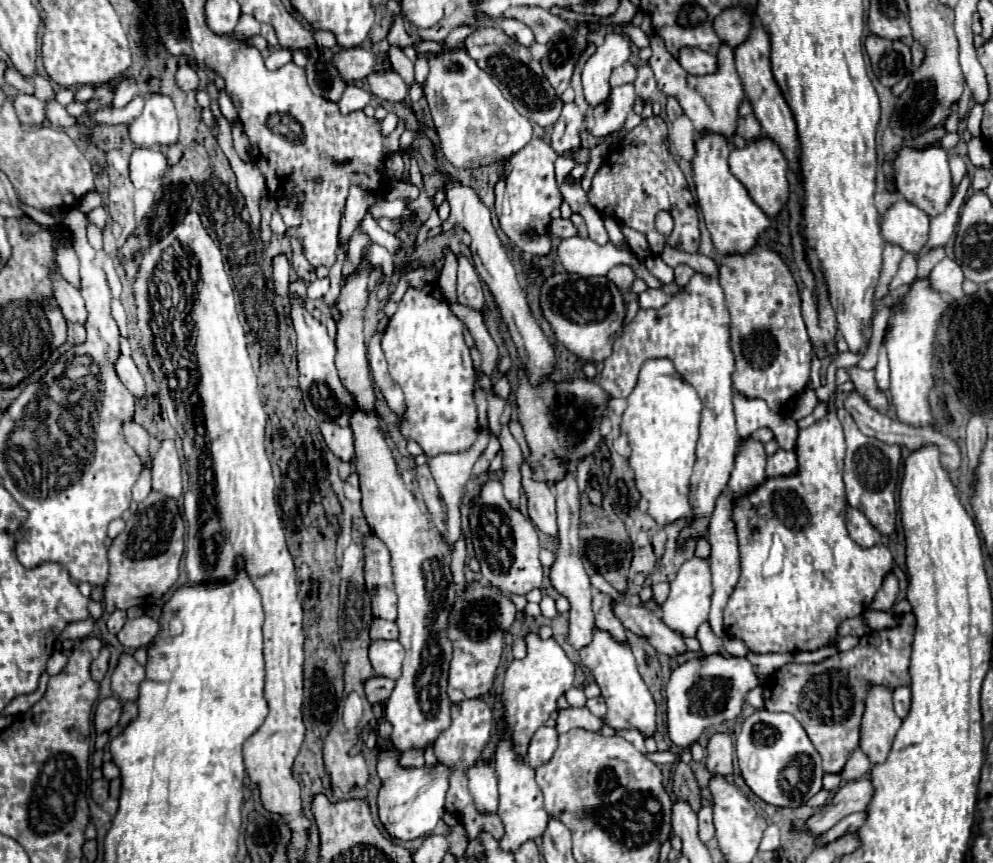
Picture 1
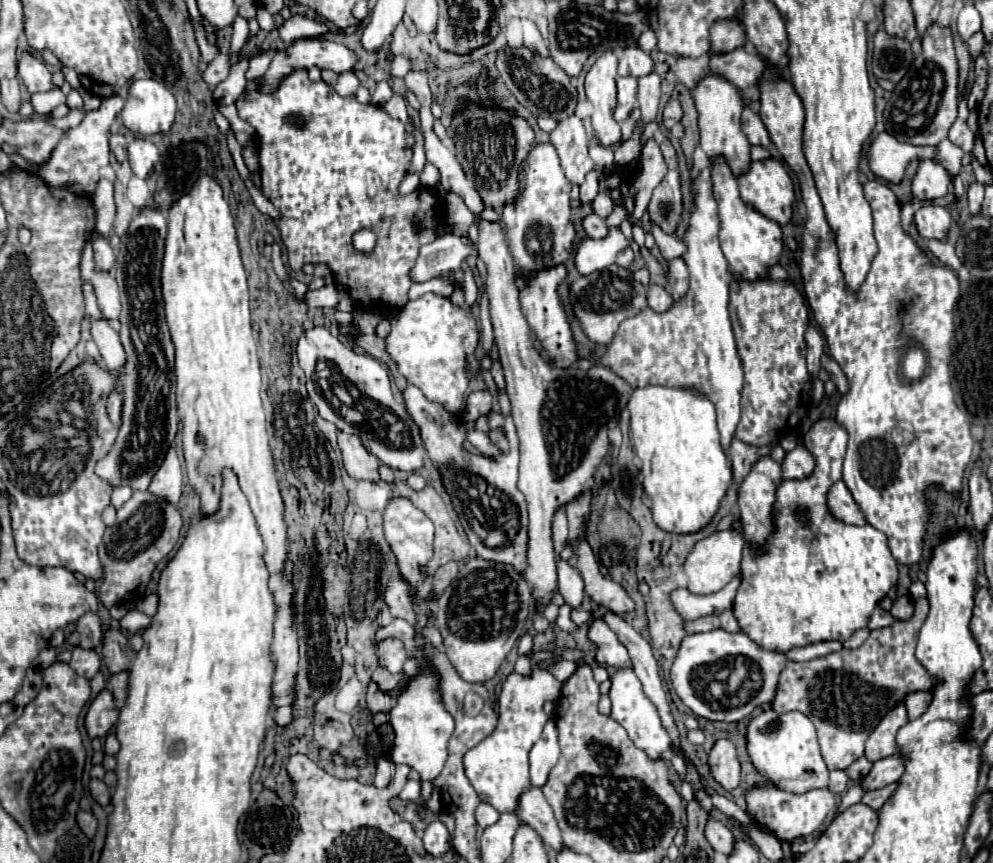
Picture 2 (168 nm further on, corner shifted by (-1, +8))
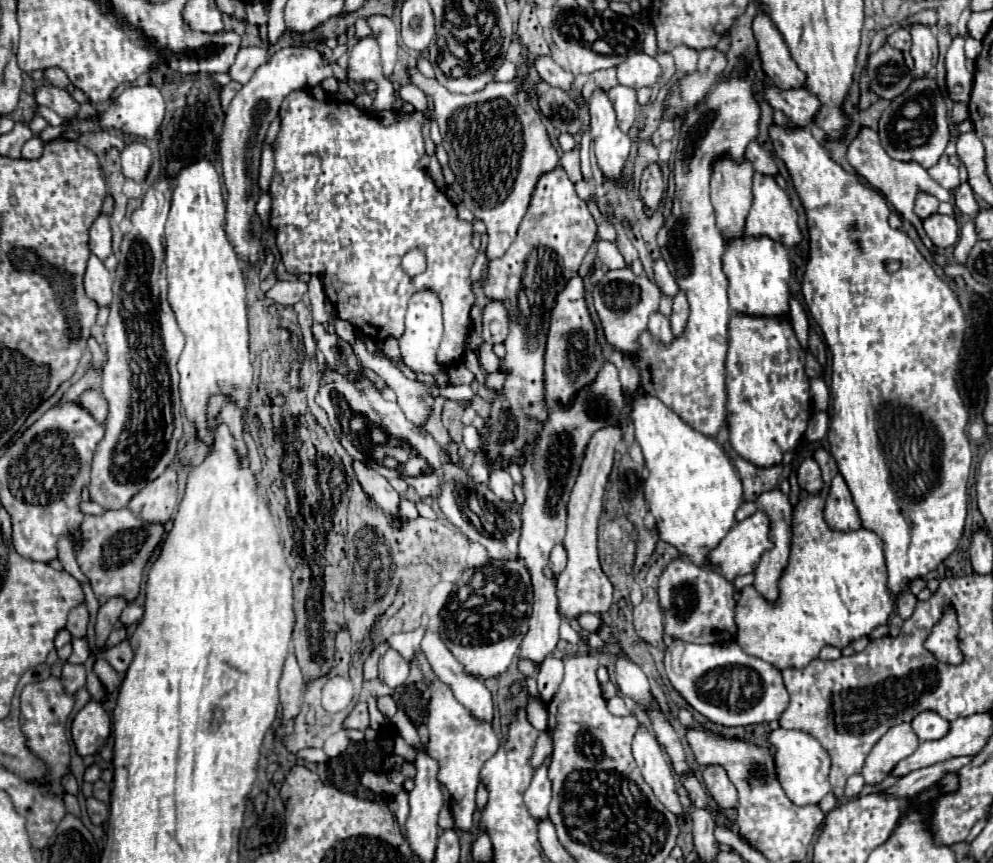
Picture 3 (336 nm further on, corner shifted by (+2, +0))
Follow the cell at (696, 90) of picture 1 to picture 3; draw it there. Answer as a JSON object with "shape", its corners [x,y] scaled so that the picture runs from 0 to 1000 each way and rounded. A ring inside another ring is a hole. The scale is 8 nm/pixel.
{"shape":[[[723,185],[719,190],[717,197],[717,236],[721,243],[721,260],[725,271],[729,273],[729,278],[737,278],[737,276],[745,276],[749,273],[749,260],[751,260],[751,250],[757,236],[757,204],[759,197],[755,192],[753,185],[741,190],[735,185]]]}

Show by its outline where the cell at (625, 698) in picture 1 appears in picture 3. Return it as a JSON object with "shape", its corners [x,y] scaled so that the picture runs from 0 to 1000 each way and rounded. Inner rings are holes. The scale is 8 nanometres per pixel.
{"shape":[[[645,841],[642,851],[638,853],[636,871],[638,871],[638,881],[640,881],[649,904],[659,915],[659,922],[677,943],[681,943],[683,950],[689,950],[691,941],[681,920],[681,904],[677,899],[677,888],[671,881],[669,871],[665,869],[665,862],[661,860],[661,855],[649,841]]]}

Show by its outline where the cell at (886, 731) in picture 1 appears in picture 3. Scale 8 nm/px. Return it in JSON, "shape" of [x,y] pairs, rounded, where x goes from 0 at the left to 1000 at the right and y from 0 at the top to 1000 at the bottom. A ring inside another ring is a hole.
{"shape":[[[910,837],[896,844],[872,878],[872,885],[868,890],[870,906],[874,911],[886,908],[906,881],[918,876],[922,869],[924,869],[924,853],[920,851],[916,839]]]}

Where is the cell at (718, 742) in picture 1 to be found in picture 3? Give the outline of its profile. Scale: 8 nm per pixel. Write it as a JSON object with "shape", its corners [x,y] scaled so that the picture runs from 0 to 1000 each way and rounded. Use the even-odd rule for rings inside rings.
{"shape":[[[711,888],[709,897],[707,897],[707,904],[709,904],[709,911],[711,911],[715,925],[721,929],[721,934],[725,939],[743,934],[741,913],[735,906],[731,892],[727,892],[727,888]]]}

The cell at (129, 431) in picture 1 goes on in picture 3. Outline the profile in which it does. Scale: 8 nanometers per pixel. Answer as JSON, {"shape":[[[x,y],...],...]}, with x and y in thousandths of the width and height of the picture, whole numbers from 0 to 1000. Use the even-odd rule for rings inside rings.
{"shape":[[[89,452],[89,454],[81,457],[81,459],[77,461],[77,466],[79,466],[83,473],[87,473],[87,475],[95,482],[97,489],[103,491],[103,489],[107,487],[107,475],[109,475],[109,470],[107,470],[107,463],[103,461],[103,457],[101,457],[99,452]]]}

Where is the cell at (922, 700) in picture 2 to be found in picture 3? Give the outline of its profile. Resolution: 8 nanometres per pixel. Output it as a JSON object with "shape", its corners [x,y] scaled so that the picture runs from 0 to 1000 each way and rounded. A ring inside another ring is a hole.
{"shape":[[[935,823],[918,834],[918,844],[926,857],[947,857],[955,851],[957,837]]]}

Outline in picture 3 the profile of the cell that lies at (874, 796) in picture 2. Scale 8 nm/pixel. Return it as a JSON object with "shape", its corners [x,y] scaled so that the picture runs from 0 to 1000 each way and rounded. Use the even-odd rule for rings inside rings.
{"shape":[[[965,876],[965,878],[957,878],[953,883],[945,883],[945,885],[920,892],[920,895],[912,897],[910,902],[906,902],[906,906],[894,915],[896,915],[896,920],[904,920],[904,922],[922,922],[928,915],[945,908],[953,897],[967,892],[977,881],[979,881],[979,876]]]}

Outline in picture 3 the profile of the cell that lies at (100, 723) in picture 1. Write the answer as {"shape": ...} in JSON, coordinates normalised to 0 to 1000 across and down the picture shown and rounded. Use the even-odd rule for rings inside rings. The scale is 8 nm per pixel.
{"shape":[[[91,811],[73,834],[73,857],[81,876],[97,874],[97,869],[111,853],[111,832],[105,818]]]}

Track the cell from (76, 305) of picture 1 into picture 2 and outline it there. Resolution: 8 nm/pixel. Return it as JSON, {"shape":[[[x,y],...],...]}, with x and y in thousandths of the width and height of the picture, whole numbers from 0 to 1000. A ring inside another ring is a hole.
{"shape":[[[108,368],[102,371],[90,371],[92,389],[102,408],[102,422],[114,433],[120,433],[128,419],[128,410],[122,401],[120,387],[110,378]]]}

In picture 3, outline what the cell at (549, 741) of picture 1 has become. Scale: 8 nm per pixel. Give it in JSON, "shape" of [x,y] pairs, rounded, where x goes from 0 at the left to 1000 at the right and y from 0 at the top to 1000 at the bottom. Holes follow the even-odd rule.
{"shape":[[[552,881],[538,895],[538,902],[536,902],[536,908],[534,913],[528,918],[528,932],[532,936],[532,943],[538,948],[538,950],[548,950],[552,948],[552,932],[554,932],[554,904],[552,904],[552,897],[550,897],[550,890],[552,890]]]}

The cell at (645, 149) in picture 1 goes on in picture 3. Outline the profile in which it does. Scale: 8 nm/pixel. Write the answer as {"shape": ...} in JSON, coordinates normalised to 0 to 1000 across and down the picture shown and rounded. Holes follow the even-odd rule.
{"shape":[[[655,190],[649,197],[649,236],[655,243],[661,243],[665,239],[669,220],[671,220],[671,211],[667,206],[665,192],[663,190]]]}

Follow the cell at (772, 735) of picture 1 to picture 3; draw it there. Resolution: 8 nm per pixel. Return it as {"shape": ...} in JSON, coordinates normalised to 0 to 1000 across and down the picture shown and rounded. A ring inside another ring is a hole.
{"shape":[[[783,844],[775,851],[775,857],[781,864],[779,881],[781,881],[783,904],[788,906],[788,913],[792,915],[794,925],[802,934],[824,932],[836,918],[836,906],[834,906],[836,876],[834,876],[834,871],[820,855],[816,855],[814,851],[808,851],[804,846]]]}

